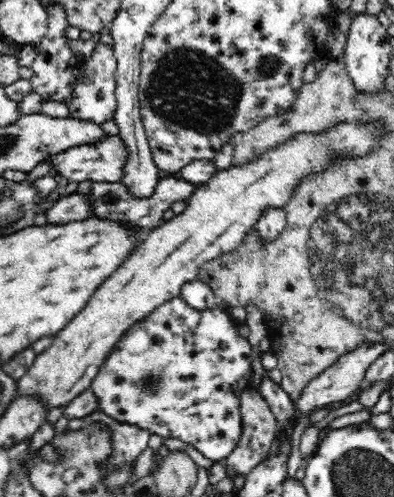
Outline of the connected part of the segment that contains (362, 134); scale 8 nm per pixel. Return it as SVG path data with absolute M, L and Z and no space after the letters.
M338 122L331 130L321 134L310 132L296 134L278 149L272 149L252 161L244 167L230 167L218 170L206 184L194 191L194 195L186 202L187 206L183 213L176 214L174 218L163 221L158 228L147 231L143 242L135 252L118 267L112 277L98 287L98 291L92 295L88 305L58 333L53 336L53 342L40 355L36 356L34 363L28 371L16 380L16 397L32 396L40 400L46 413L54 407L66 407L70 401L78 397L83 391L91 387L93 379L98 373L99 367L105 362L108 354L114 349L118 339L124 335L134 323L150 315L156 307L161 306L166 300L179 297L181 288L190 281L197 280L198 269L202 263L228 253L236 249L244 235L257 226L258 219L265 207L282 207L292 198L297 184L308 175L316 174L317 171L326 170L327 166L338 158L345 156L362 156L369 153L378 141L378 132L372 124L346 124Z

